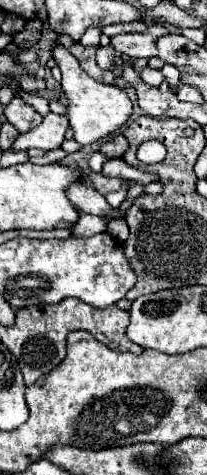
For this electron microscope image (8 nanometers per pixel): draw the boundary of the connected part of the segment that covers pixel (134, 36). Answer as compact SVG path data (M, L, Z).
M150 22L144 32L130 32L118 34L110 40L118 54L126 54L130 58L152 58L158 56L156 42L158 38L170 34L170 30L160 22Z

